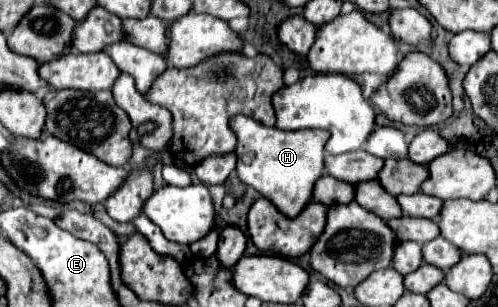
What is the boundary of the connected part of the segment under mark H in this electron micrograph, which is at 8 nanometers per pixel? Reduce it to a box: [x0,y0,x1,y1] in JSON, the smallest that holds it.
[230,114,328,218]

